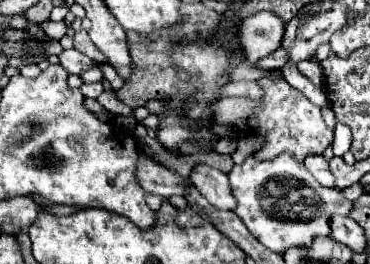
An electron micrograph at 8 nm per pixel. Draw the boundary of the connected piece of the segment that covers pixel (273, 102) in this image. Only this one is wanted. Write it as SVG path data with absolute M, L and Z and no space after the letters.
M260 79L256 83L264 91L264 95L258 99L260 105L252 109L248 119L236 123L238 133L248 135L250 129L256 127L254 133L264 139L262 149L254 153L256 159L272 159L288 151L292 157L298 157L298 161L304 161L308 155L320 155L328 145L332 145L332 131L324 123L322 107L314 105L304 93L290 87L284 79Z

